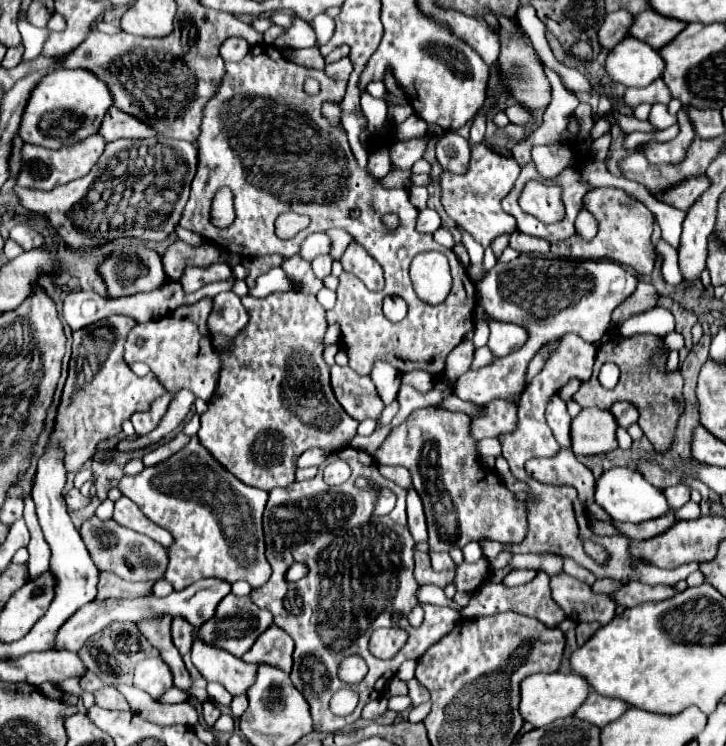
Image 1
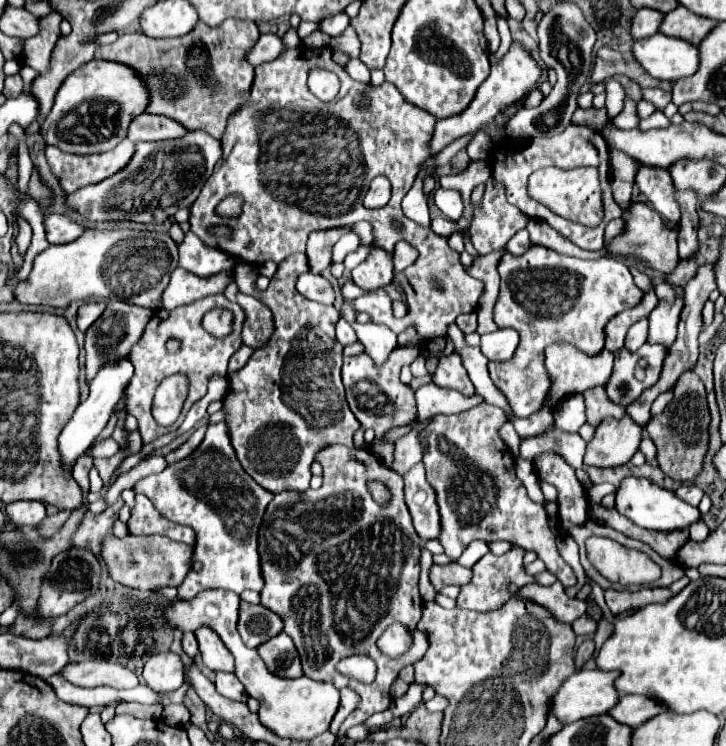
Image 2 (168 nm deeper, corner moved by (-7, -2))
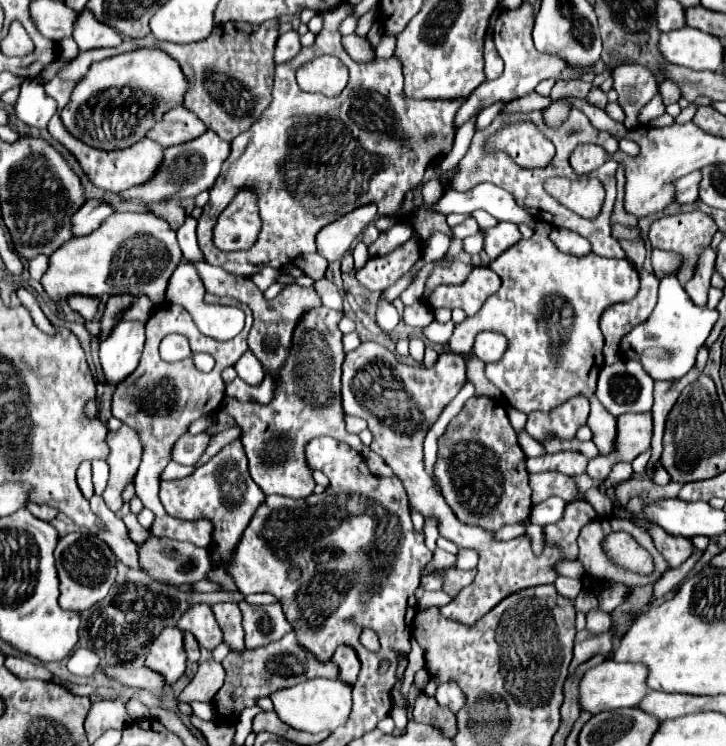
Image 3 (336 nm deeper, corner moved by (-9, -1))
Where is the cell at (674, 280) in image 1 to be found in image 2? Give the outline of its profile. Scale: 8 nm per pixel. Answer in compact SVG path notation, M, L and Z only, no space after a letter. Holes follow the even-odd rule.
M640 164L640 170L636 174L636 182L642 190L642 194L648 196L656 212L660 212L672 226L678 226L680 220L680 208L674 198L672 178L662 168L650 168Z

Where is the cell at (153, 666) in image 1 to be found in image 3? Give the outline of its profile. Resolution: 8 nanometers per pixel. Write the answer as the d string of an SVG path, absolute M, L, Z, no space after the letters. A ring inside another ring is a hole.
M166 627L150 645L146 655L146 667L156 669L168 681L176 683L186 669L186 651L184 651L184 633L176 627Z

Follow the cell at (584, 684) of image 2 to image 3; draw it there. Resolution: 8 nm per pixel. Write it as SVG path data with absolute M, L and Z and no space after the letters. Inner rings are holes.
M606 659L602 665L590 669L580 683L580 705L588 709L592 715L620 709L620 707L638 707L638 703L648 695L648 667L642 663L618 663L614 659Z

